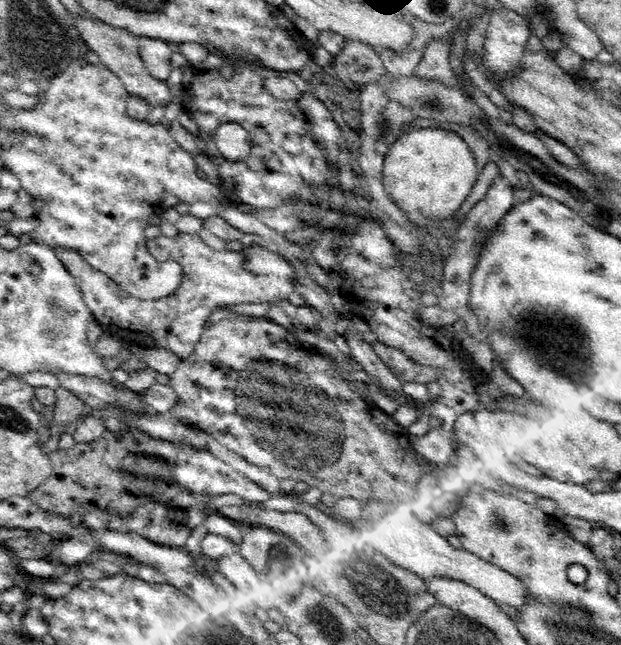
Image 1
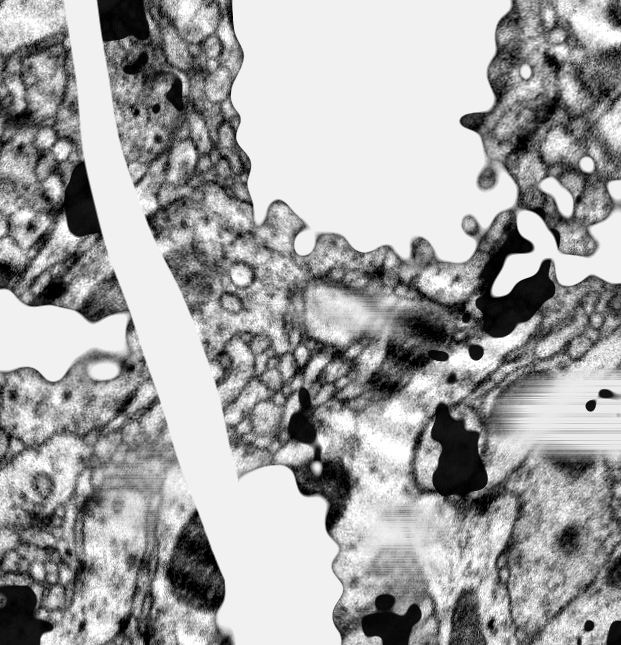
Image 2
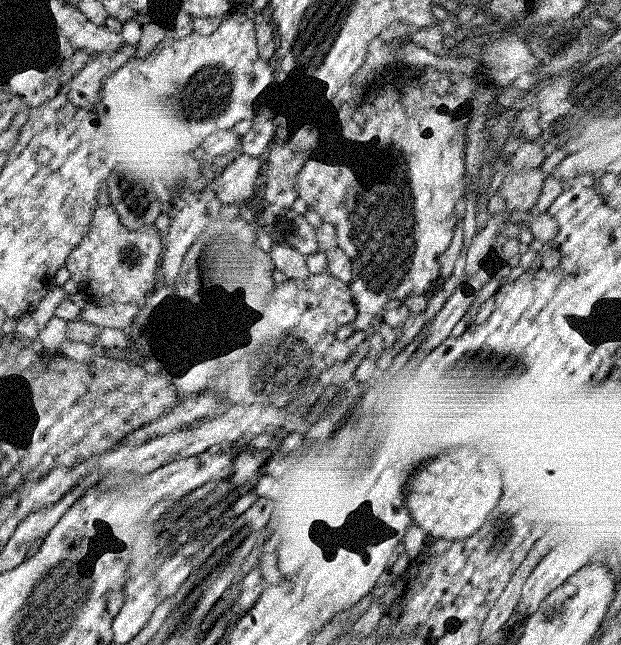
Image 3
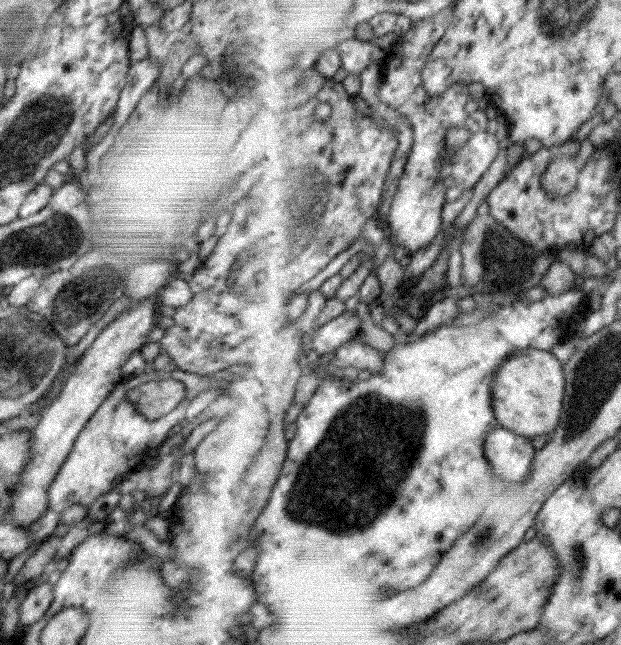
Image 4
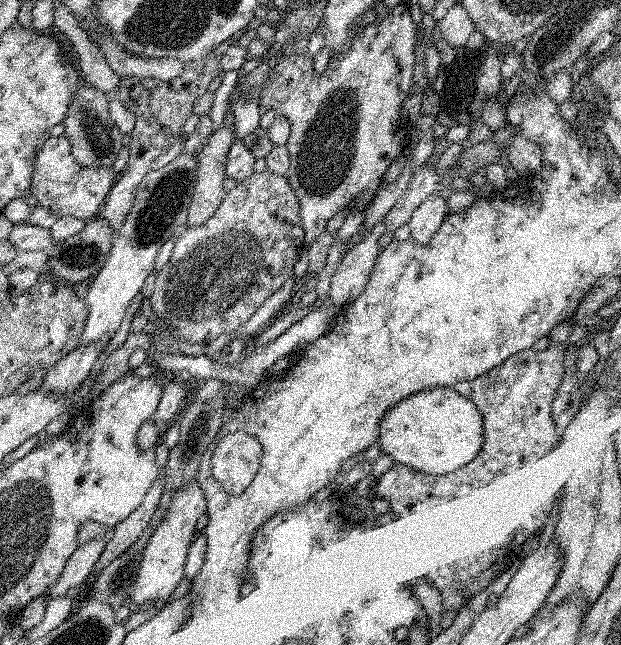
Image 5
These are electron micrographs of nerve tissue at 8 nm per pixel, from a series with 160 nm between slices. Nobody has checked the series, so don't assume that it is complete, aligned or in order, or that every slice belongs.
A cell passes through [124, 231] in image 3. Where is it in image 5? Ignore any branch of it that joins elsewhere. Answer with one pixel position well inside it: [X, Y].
[69, 189]

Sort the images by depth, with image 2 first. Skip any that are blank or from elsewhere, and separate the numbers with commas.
2, 4, 1, 5, 3

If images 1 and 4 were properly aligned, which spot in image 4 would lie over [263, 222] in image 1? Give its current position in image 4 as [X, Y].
[474, 201]

